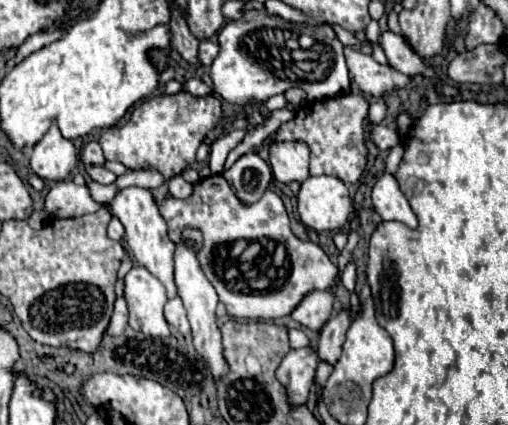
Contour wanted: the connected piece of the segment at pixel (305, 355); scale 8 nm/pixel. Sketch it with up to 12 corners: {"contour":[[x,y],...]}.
{"contour":[[311,348],[291,350],[277,368],[291,404],[305,404],[317,370]]}

